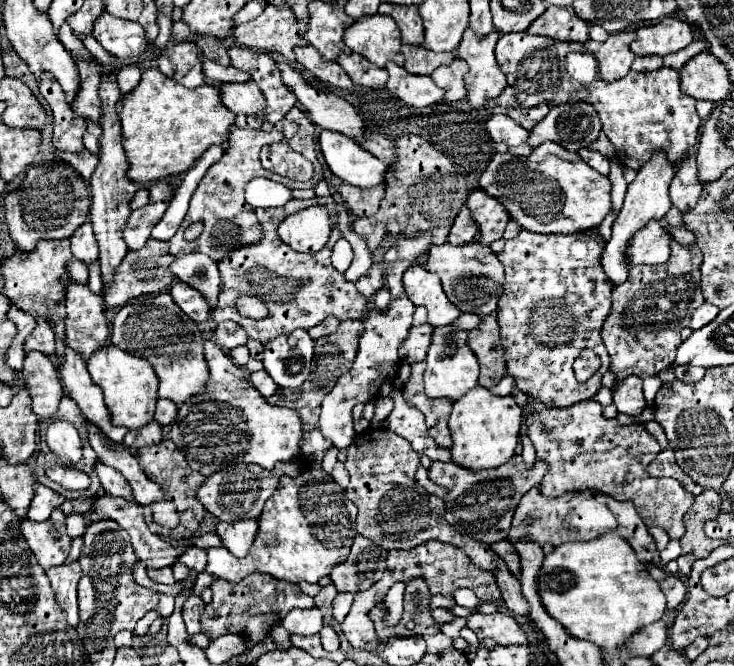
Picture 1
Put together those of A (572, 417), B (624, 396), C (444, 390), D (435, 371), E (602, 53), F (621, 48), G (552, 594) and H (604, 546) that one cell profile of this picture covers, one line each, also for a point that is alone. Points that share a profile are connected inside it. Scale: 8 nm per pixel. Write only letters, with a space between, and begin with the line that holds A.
A
B
C D
E F
G H

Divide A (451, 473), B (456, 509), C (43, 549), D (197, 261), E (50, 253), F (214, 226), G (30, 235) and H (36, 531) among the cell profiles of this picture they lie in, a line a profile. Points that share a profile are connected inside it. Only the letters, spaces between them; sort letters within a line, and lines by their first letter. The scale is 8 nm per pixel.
A B
C H
D
E
F
G

